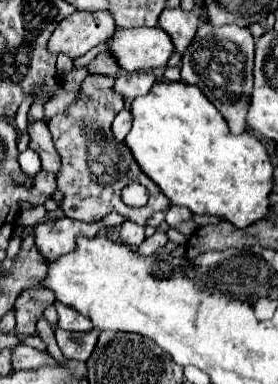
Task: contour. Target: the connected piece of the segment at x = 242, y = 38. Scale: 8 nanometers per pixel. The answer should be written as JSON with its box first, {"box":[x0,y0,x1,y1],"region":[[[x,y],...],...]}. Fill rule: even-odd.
{"box":[181,24,255,134],"region":[[[201,24],[195,42],[183,54],[181,80],[187,84],[195,84],[201,92],[213,102],[213,106],[223,114],[233,134],[243,134],[247,130],[247,112],[249,98],[253,92],[253,60],[255,60],[255,40],[247,28],[241,26],[211,26]]]}

